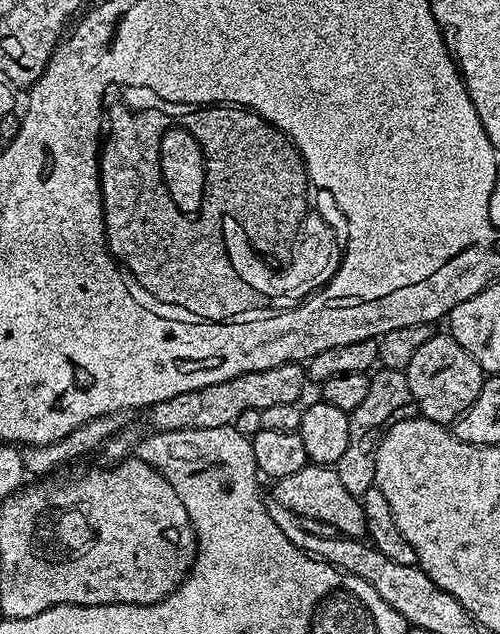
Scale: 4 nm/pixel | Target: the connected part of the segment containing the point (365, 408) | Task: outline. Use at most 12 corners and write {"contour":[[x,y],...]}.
{"contour":[[404,370],[372,372],[349,414],[349,447],[333,466],[357,498],[375,484],[377,441],[367,436],[413,405]]}

